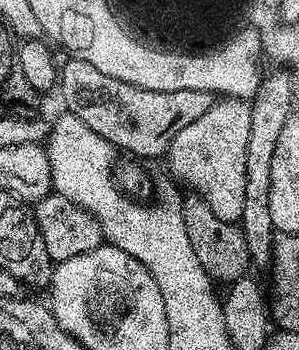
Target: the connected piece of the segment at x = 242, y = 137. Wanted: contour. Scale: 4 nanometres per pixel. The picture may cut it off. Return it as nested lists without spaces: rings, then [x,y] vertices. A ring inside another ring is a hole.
[[[237,97],[216,100],[201,119],[193,119],[189,127],[181,127],[167,147],[165,162],[176,177],[174,180],[180,186],[188,185],[194,196],[209,203],[217,219],[238,222],[241,207],[245,207],[245,150],[249,143],[250,110],[250,104]]]

